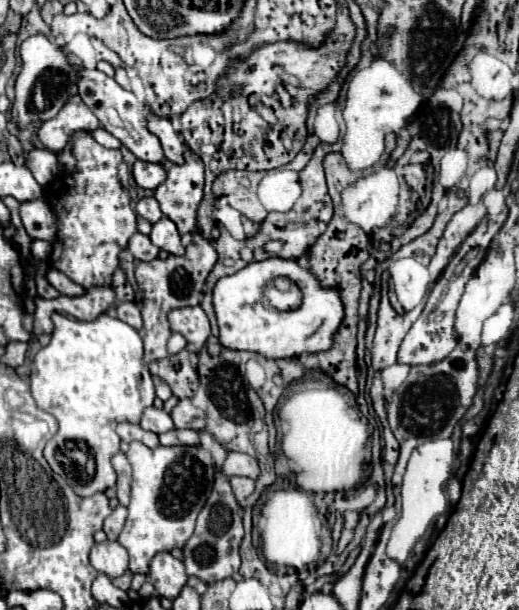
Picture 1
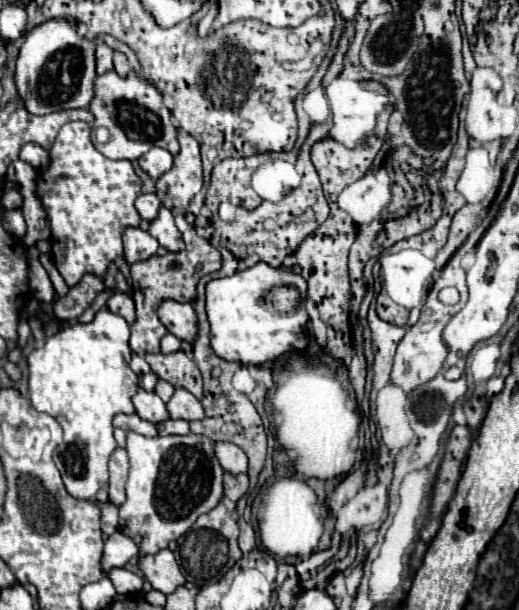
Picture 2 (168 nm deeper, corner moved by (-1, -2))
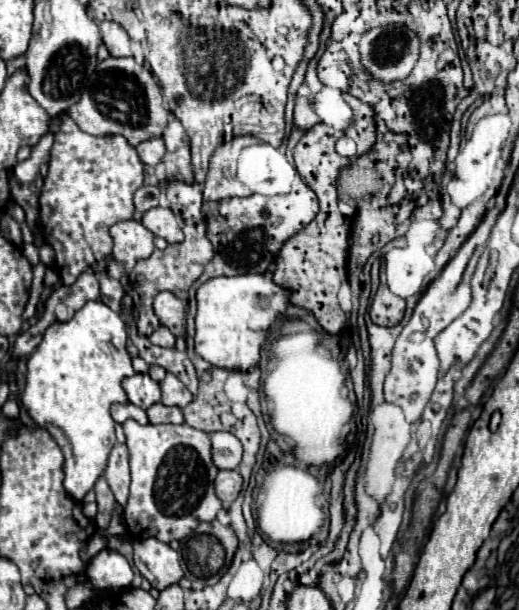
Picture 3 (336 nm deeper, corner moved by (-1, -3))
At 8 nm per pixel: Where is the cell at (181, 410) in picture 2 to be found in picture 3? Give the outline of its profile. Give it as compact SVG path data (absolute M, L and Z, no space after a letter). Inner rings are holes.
M166 373L164 381L160 381L160 391L162 391L162 403L164 405L186 407L194 399L192 393L182 385L182 381L172 373Z

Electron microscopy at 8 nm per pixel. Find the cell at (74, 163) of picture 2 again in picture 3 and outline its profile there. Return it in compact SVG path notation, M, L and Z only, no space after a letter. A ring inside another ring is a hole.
M68 113L60 115L50 169L40 191L40 225L44 241L56 253L56 269L64 285L72 285L94 261L112 253L110 225L132 219L132 195L142 185L144 165L122 135L88 135Z

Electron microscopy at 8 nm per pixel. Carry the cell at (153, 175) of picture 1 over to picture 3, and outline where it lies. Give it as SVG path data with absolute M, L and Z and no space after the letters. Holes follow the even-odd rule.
M156 137L156 139L148 139L148 141L140 143L136 147L136 151L138 151L138 155L140 155L140 159L142 159L144 165L154 167L164 157L166 147L164 147L164 141L160 137Z

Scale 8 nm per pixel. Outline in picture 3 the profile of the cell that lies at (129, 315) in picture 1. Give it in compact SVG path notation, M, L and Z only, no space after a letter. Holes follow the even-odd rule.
M104 273L100 277L100 299L116 313L120 313L120 301L124 297L124 289L122 283L118 279L112 279L108 273Z

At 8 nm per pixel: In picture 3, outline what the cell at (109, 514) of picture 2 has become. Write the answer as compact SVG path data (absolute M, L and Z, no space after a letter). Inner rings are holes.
M100 477L96 481L96 487L94 487L94 493L96 493L96 503L98 503L98 515L96 515L96 525L100 529L106 529L108 523L110 523L110 515L114 511L114 505L116 505L116 499L106 483L104 477Z

